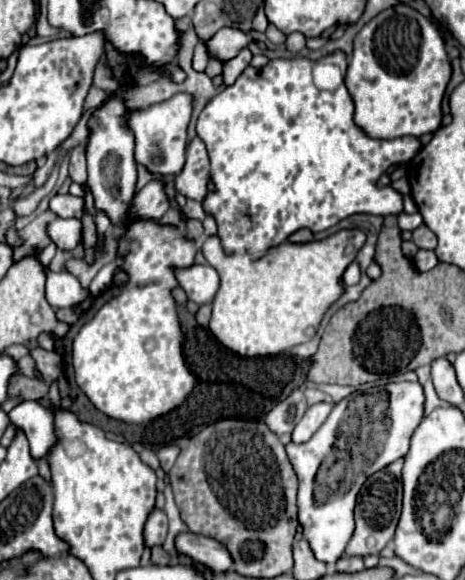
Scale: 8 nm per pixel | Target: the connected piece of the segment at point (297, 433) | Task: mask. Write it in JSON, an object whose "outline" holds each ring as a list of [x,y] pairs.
{"outline":[[[316,403],[316,405],[308,407],[302,421],[292,431],[292,441],[294,443],[306,443],[316,433],[316,429],[326,421],[330,411],[332,411],[330,403]]]}

